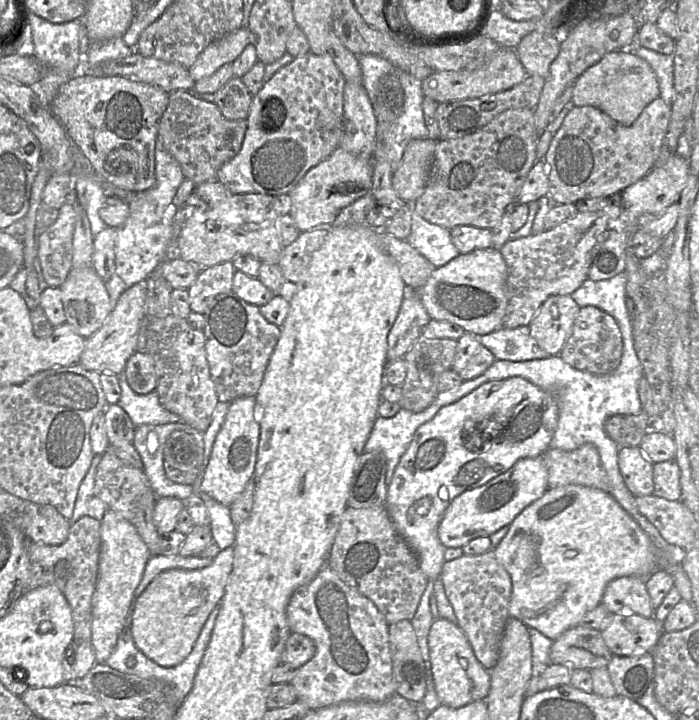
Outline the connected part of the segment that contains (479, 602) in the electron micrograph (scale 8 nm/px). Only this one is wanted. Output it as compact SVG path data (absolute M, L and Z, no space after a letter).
M493 549L481 555L461 557L443 564L440 578L445 594L457 618L457 625L465 633L473 652L490 671L497 663L500 642L509 616L512 582L509 574L497 561Z

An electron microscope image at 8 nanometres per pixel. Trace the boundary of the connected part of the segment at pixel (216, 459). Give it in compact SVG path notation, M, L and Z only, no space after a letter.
M241 397L232 401L213 443L209 462L203 472L201 490L228 507L236 501L249 480L253 480L259 437L255 397Z

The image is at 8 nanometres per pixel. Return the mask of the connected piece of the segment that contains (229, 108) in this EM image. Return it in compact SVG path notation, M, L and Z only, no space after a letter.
M232 77L214 93L214 103L228 120L247 120L252 95L238 77Z

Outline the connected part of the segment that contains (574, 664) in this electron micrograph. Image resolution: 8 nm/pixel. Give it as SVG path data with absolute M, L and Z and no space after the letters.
M576 626L553 641L550 662L574 669L605 668L613 654L598 630Z

